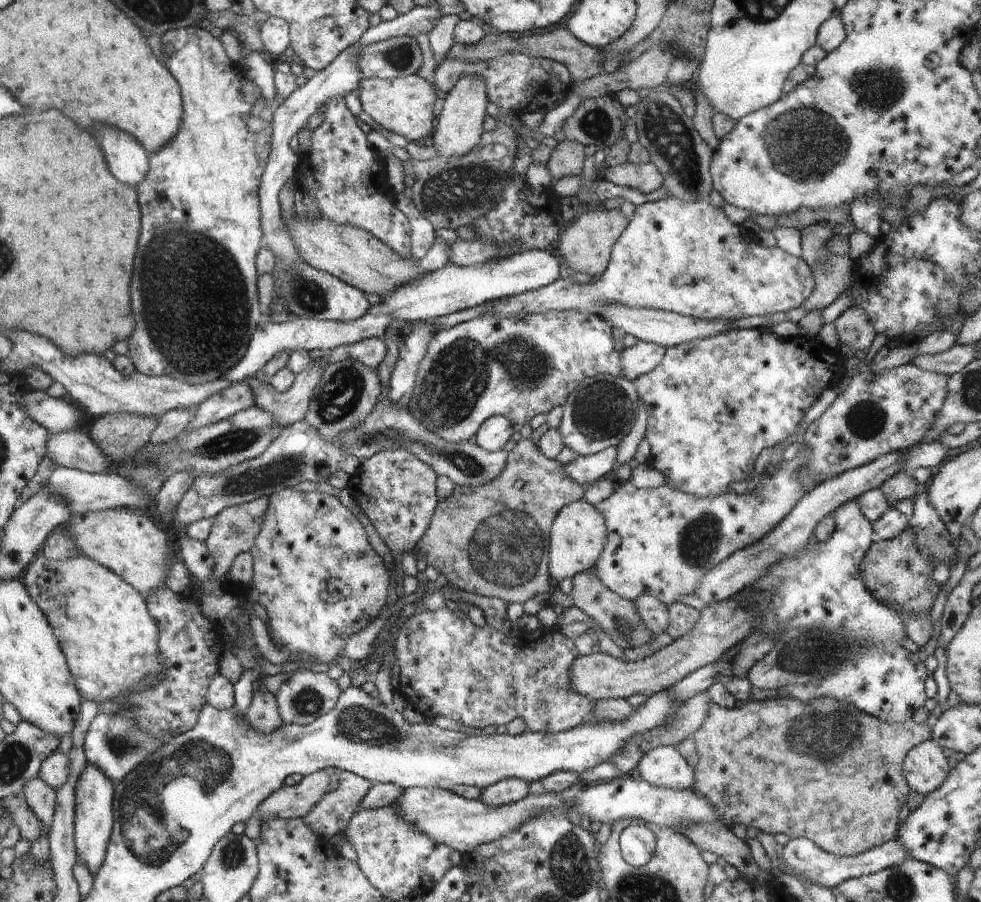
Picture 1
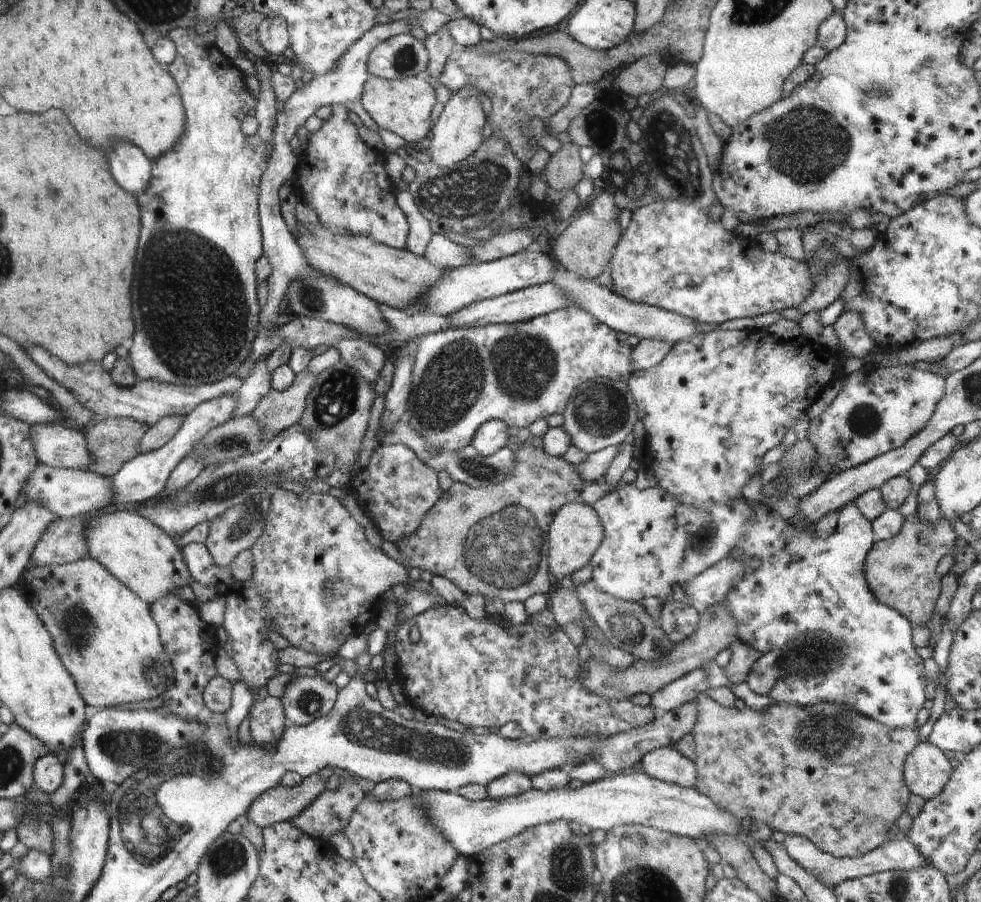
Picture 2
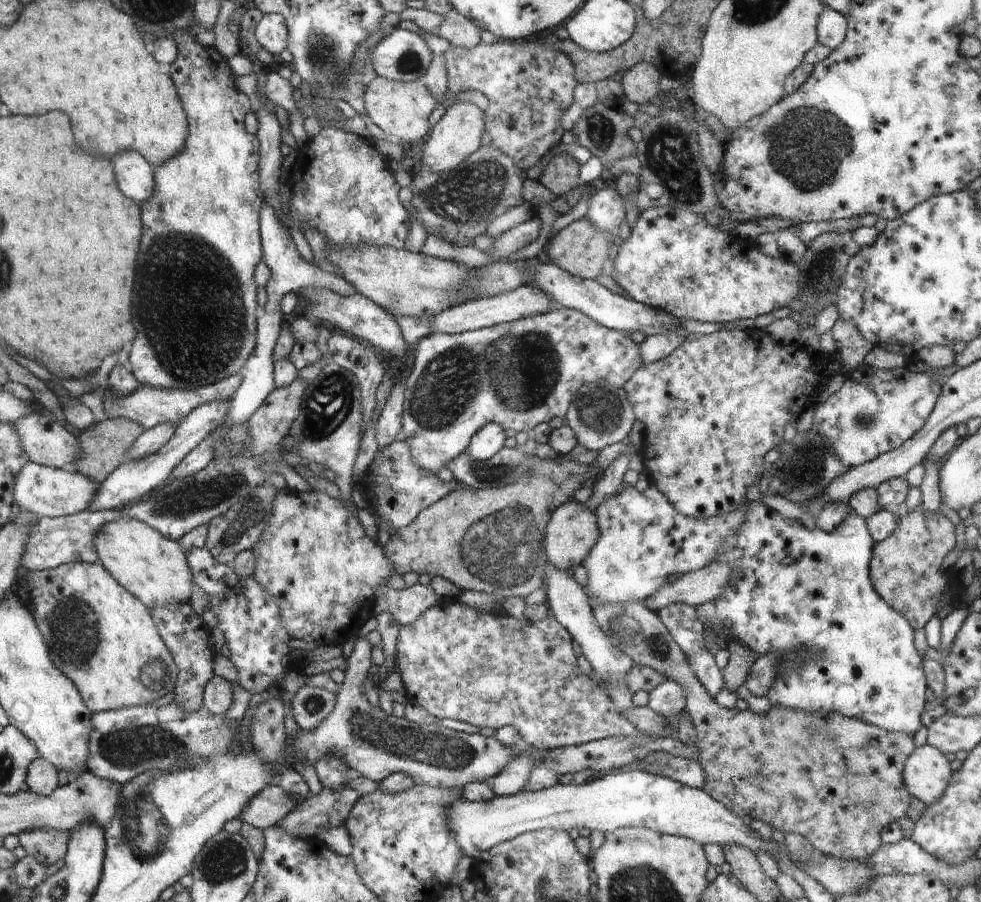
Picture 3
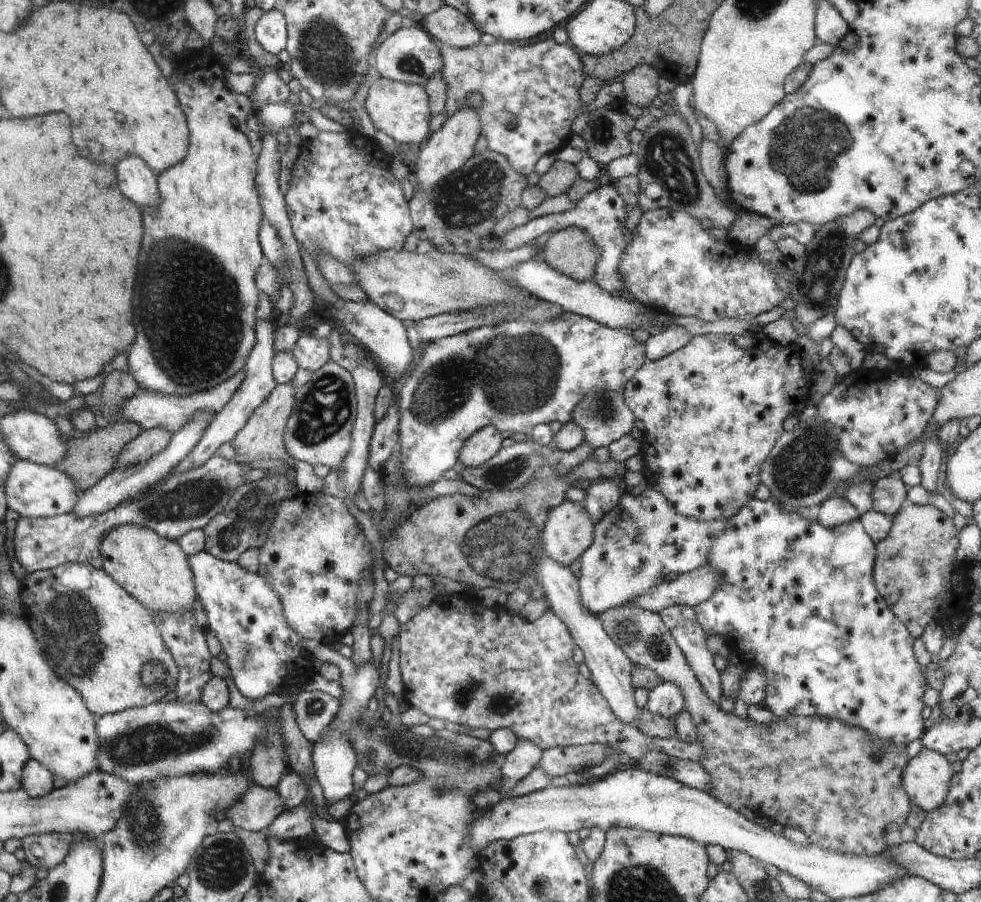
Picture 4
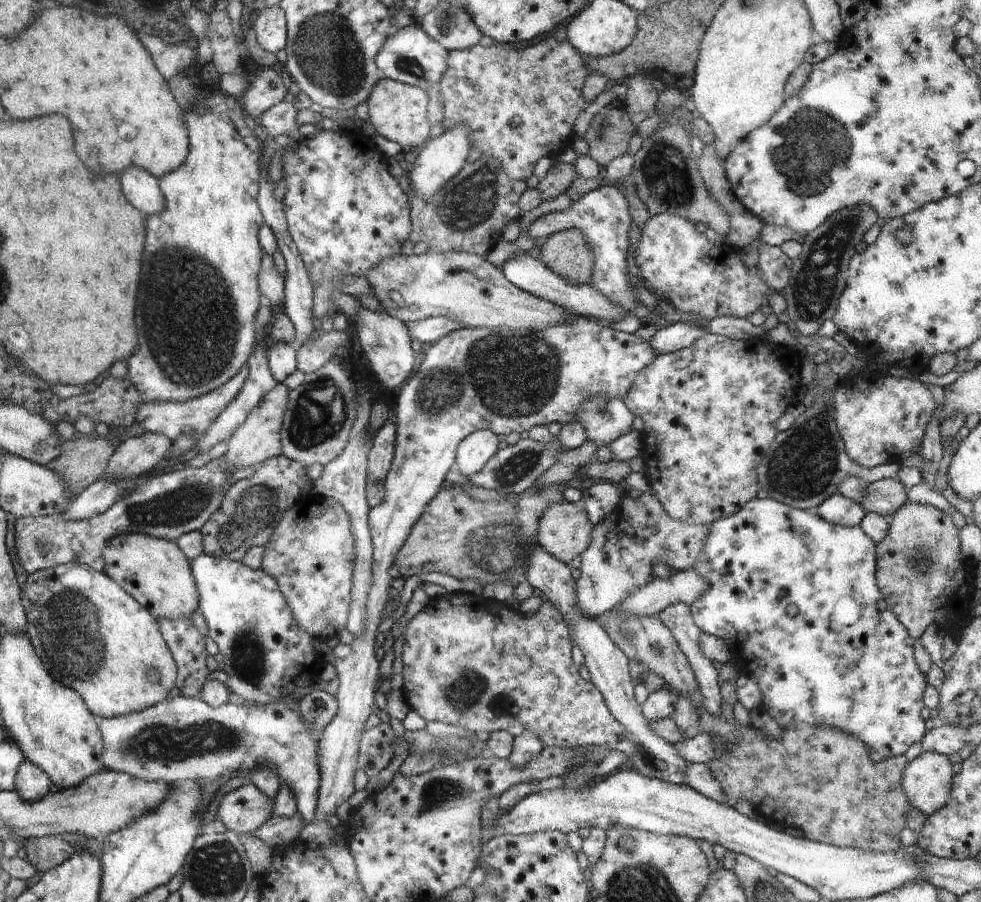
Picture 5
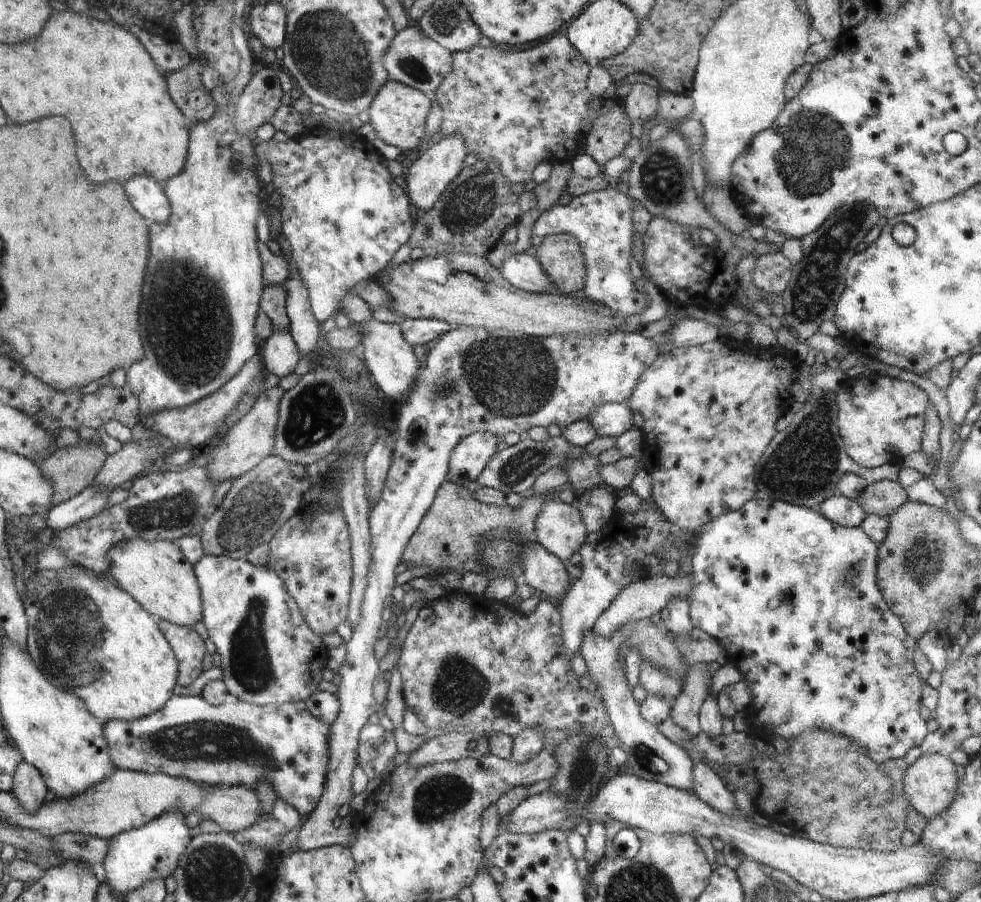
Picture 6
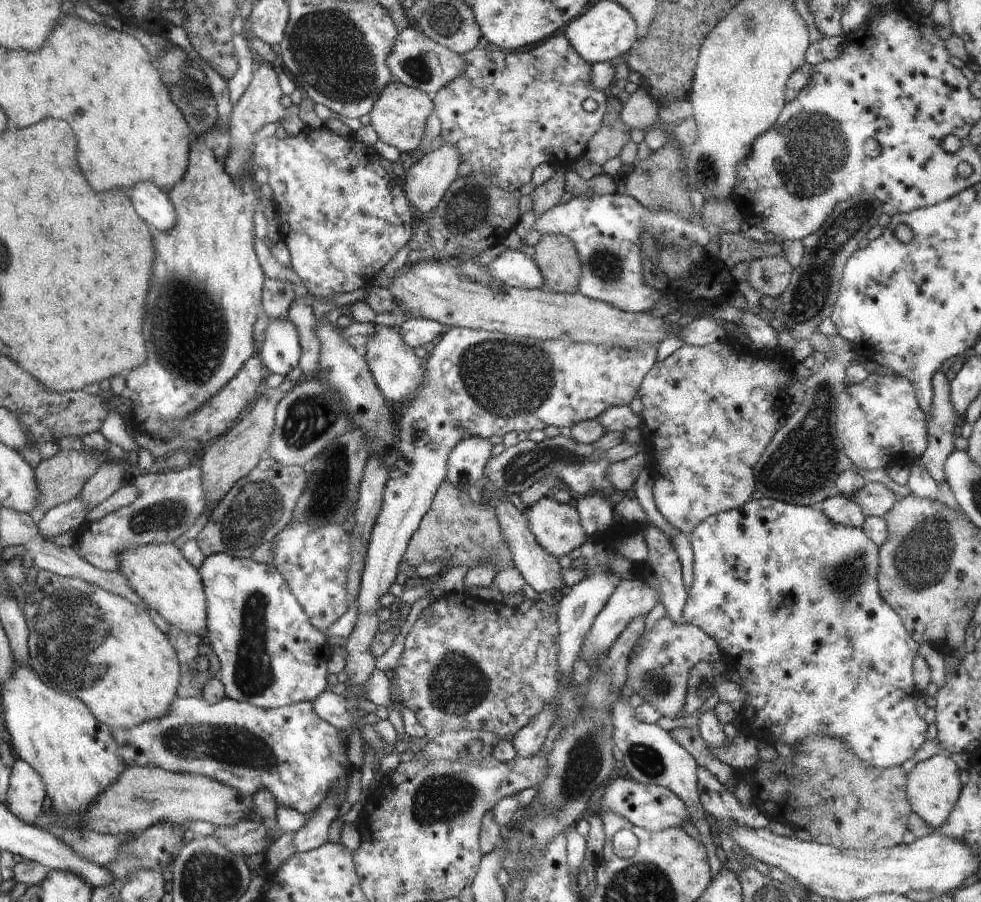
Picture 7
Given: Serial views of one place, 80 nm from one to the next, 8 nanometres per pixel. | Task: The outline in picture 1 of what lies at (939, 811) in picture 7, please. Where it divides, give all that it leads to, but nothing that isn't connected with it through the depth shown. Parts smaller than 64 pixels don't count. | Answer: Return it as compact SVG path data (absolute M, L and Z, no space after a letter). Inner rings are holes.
M931 739L908 752L902 771L911 791L926 797L944 784L951 769L943 750Z

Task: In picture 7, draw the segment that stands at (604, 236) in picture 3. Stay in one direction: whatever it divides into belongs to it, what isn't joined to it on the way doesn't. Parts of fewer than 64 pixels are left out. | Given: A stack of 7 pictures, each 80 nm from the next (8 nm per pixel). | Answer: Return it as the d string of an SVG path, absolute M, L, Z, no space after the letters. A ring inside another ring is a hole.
M542 235L534 247L534 261L543 273L544 291L578 293L582 263L575 243L564 235Z

